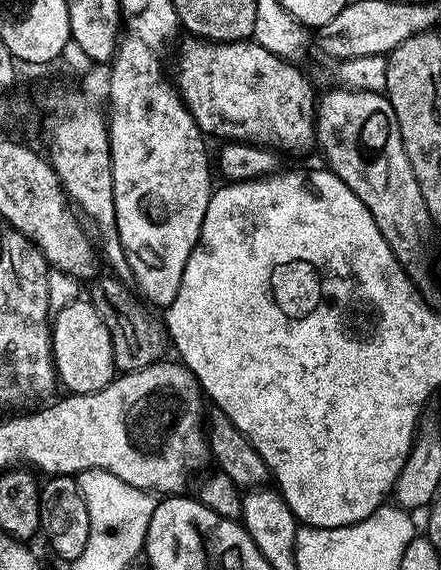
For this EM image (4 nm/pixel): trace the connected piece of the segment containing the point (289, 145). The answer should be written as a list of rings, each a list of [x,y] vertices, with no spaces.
[[[188,35],[186,39],[180,39],[177,44],[179,57],[175,60],[173,83],[179,89],[183,105],[189,110],[189,114],[193,114],[197,126],[204,134],[208,137],[220,136],[220,141],[223,142],[266,146],[280,153],[307,152],[316,147],[317,92],[311,89],[306,74],[291,65],[294,63],[265,50],[265,46],[256,44],[254,39],[231,40],[227,44],[220,44],[217,40],[201,40],[193,35]]]

